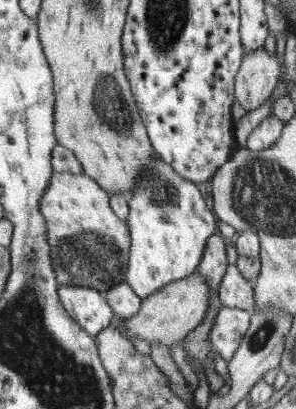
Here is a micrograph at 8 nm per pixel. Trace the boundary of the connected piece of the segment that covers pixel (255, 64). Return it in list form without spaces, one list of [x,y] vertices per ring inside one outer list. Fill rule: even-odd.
[[[262,47],[254,49],[254,51],[250,51],[250,53],[246,53],[242,57],[240,71],[236,73],[236,81],[234,81],[234,97],[236,97],[236,101],[241,105],[242,109],[248,112],[252,111],[264,104],[268,99],[276,87],[276,79],[278,79],[278,63],[276,63],[276,59],[266,55],[262,51]]]

